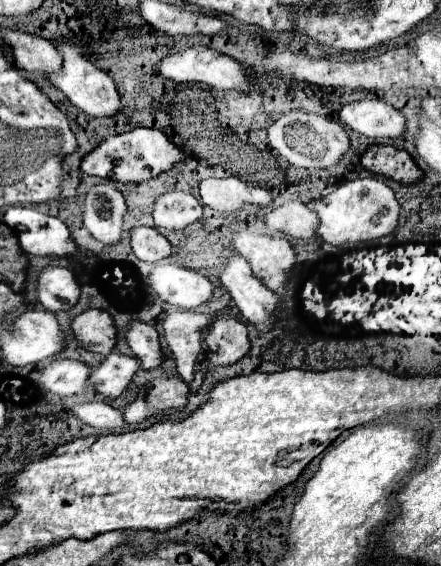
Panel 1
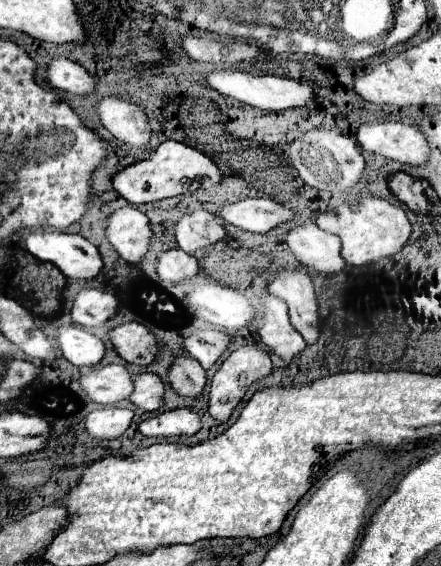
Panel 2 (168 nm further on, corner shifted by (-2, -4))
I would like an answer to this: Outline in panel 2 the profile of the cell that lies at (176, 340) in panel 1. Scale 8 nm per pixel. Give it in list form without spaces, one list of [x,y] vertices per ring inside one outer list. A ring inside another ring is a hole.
[[[202,331],[202,333],[194,333],[190,337],[184,339],[186,351],[200,361],[200,365],[204,369],[214,367],[214,363],[222,357],[222,353],[228,349],[228,345],[232,343],[232,337],[222,333],[222,331]]]

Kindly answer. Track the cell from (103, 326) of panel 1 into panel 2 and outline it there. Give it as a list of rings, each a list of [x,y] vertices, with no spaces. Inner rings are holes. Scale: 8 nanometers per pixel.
[[[126,323],[116,327],[110,333],[110,339],[120,357],[124,357],[128,363],[136,363],[142,367],[150,365],[160,353],[154,333],[140,323]]]

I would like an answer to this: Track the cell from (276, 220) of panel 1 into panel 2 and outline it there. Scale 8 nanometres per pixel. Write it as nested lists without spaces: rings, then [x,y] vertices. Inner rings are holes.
[[[298,221],[290,225],[286,243],[296,259],[320,275],[340,275],[346,261],[340,255],[340,239],[332,233],[322,231],[312,221]]]

